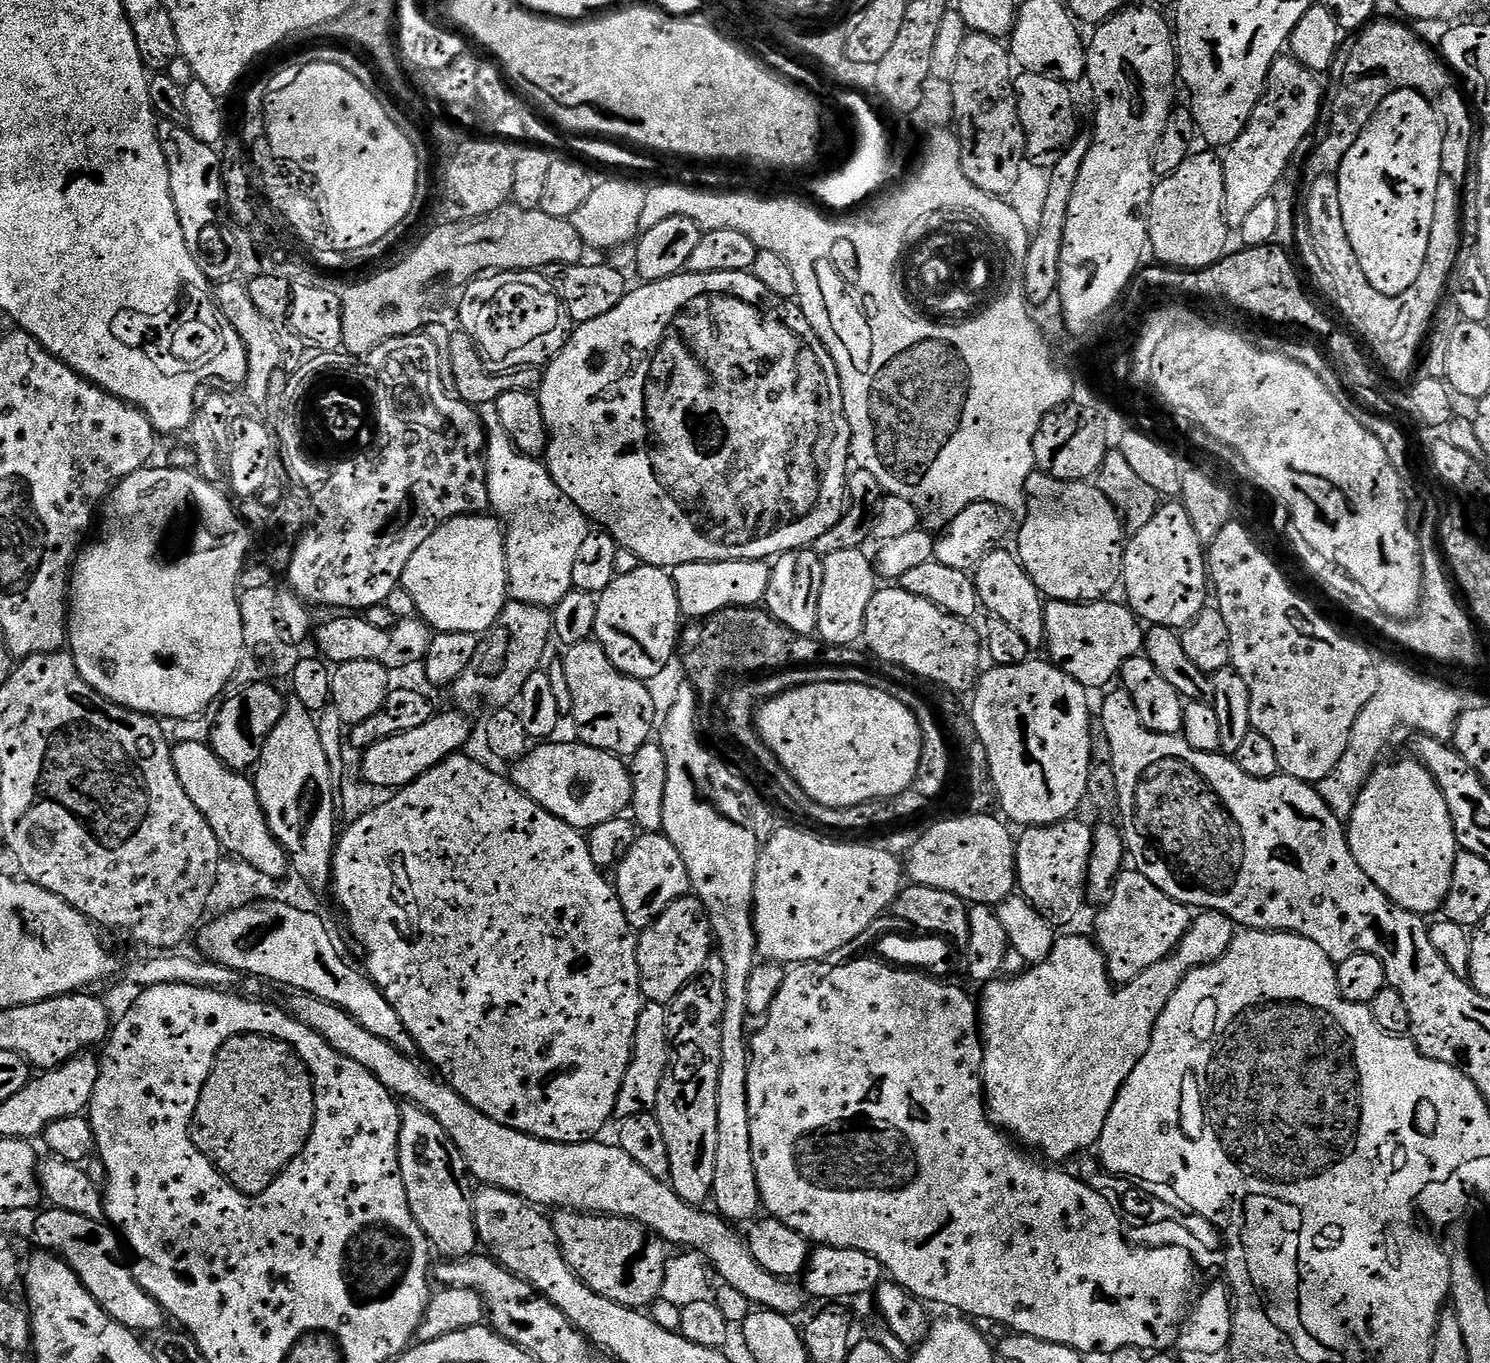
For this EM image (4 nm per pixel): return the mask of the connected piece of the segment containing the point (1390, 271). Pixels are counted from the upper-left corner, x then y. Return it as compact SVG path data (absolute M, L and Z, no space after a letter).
M1397 87L1383 97L1383 103L1377 106L1368 125L1341 160L1336 181L1346 234L1350 234L1350 242L1366 276L1372 276L1372 284L1386 289L1389 294L1394 294L1395 288L1404 288L1404 284L1408 284L1420 269L1424 244L1430 238L1430 226L1434 223L1434 198L1438 194L1438 178L1443 170L1444 133L1444 125L1431 99L1415 88Z

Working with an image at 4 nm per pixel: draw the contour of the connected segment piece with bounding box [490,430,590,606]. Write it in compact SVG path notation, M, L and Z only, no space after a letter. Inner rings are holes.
M504 430L490 436L490 496L495 503L497 500L500 504L509 504L518 515L524 516L524 572L532 583L531 599L545 606L559 605L564 595L573 591L580 551L590 534L589 517L584 509L568 496L547 463L539 464L532 454L522 454L512 436Z

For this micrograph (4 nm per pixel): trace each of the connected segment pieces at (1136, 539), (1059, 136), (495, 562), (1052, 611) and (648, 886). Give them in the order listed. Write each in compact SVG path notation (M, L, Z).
M1161 503L1156 509L1154 518L1142 526L1142 530L1131 533L1124 549L1124 571L1122 573L1122 588L1128 591L1127 603L1136 606L1141 600L1152 612L1157 612L1160 618L1173 616L1176 620L1191 622L1210 600L1210 573L1206 563L1206 548L1200 536L1196 533L1196 521L1189 511L1188 504Z
M1028 70L1025 76L1017 75L1016 97L1018 98L1018 114L1024 124L1024 133L1028 136L1027 155L1036 160L1055 157L1064 151L1073 140L1077 139L1076 104L1072 101L1072 92L1063 79L1053 78L1048 74L1037 74Z
M465 514L455 516L452 520L448 520L437 532L430 534L430 538L426 538L426 542L422 542L422 546L414 554L412 564L414 568L420 571L420 580L424 583L424 588L428 591L428 596L432 599L432 604L436 607L436 616L444 623L445 629L454 632L475 632L477 634L487 633L496 625L496 620L502 614L505 605L510 600L508 595L508 540L504 537L504 528L500 525L500 520L496 516L484 516L488 514Z
M1101 598L1091 602L1077 602L1075 600L1049 599L1044 605L1044 628L1046 644L1052 647L1053 661L1059 662L1065 671L1082 682L1085 688L1095 690L1103 684L1121 675L1124 664L1141 651L1144 644L1144 632L1136 621L1133 609L1127 603L1115 604L1112 598Z
M652 830L641 835L627 852L623 853L624 865L620 868L620 876L628 883L628 888L649 908L653 914L664 912L674 902L678 902L683 896L689 895L692 884L692 876L688 873L688 864L684 861L684 856L680 853L680 848L668 836L663 836L663 831Z

